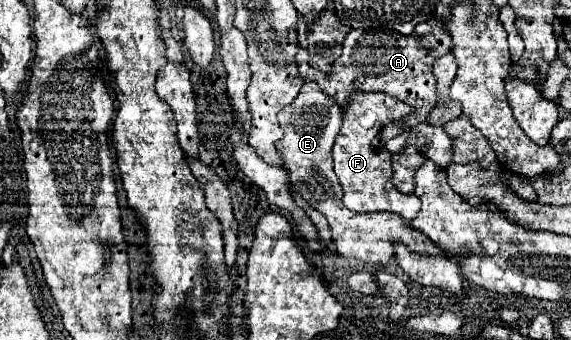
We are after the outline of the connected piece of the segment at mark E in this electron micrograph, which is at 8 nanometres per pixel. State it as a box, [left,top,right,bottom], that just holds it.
[277,82,445,264]

